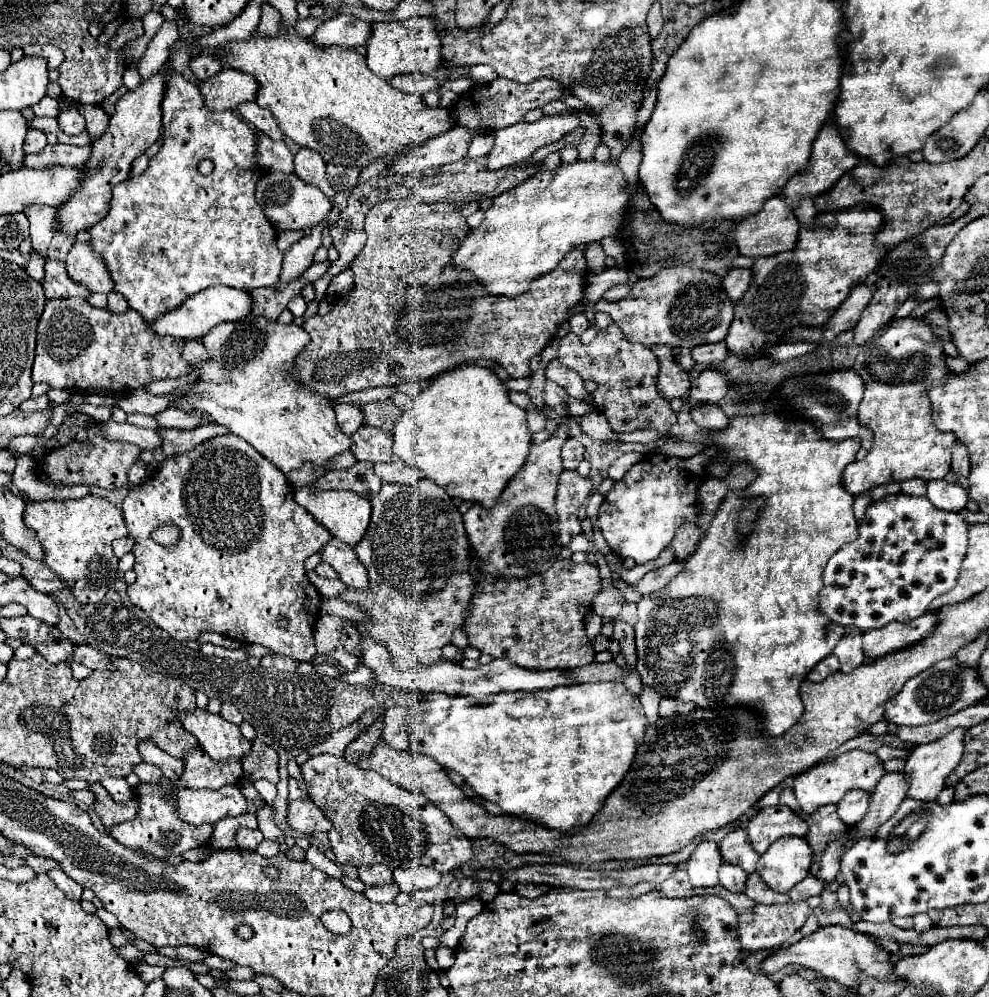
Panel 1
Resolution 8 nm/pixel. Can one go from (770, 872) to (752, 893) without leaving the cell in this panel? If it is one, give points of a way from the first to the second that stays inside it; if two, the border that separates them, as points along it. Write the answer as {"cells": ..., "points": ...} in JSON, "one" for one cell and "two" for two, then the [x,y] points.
{"cells":"two","points":[[756,872],[773,891],[787,894]]}

